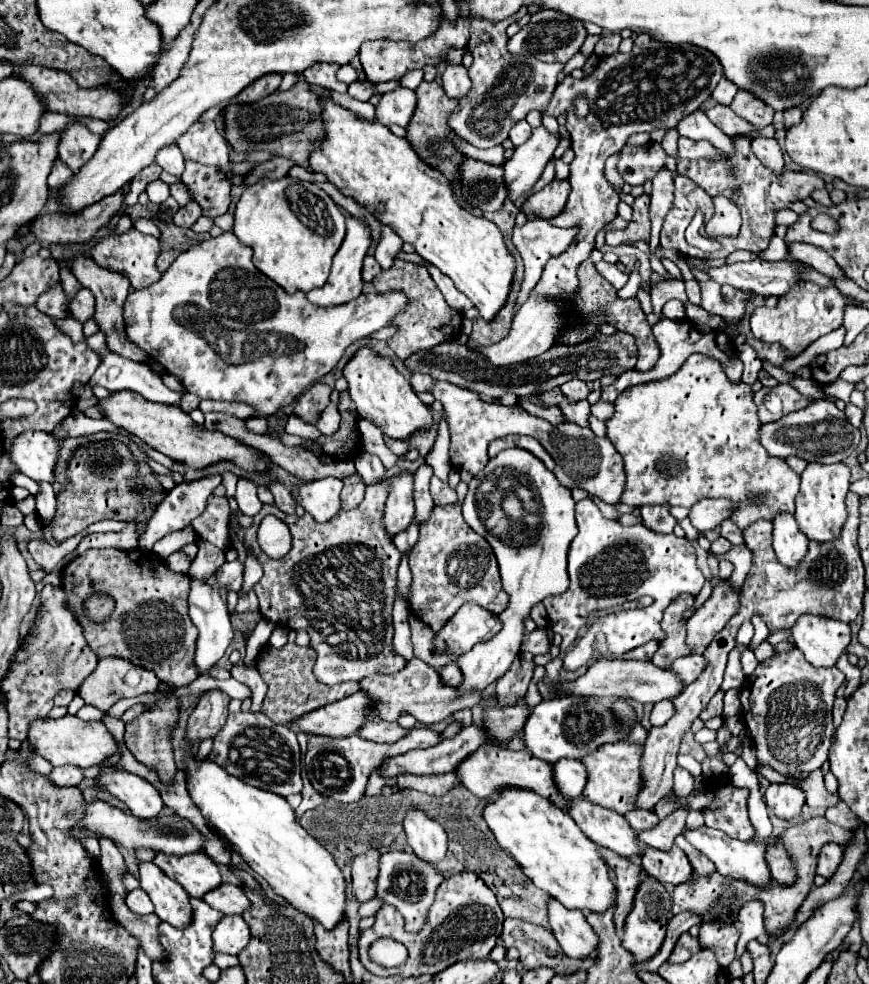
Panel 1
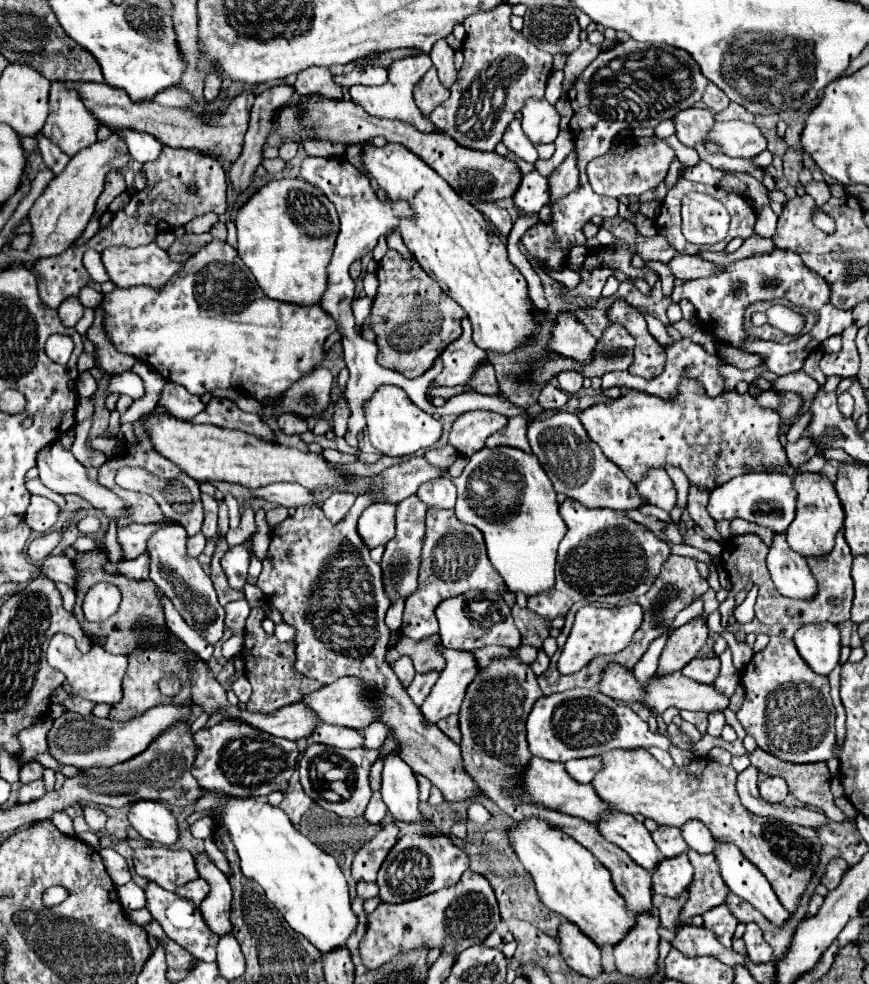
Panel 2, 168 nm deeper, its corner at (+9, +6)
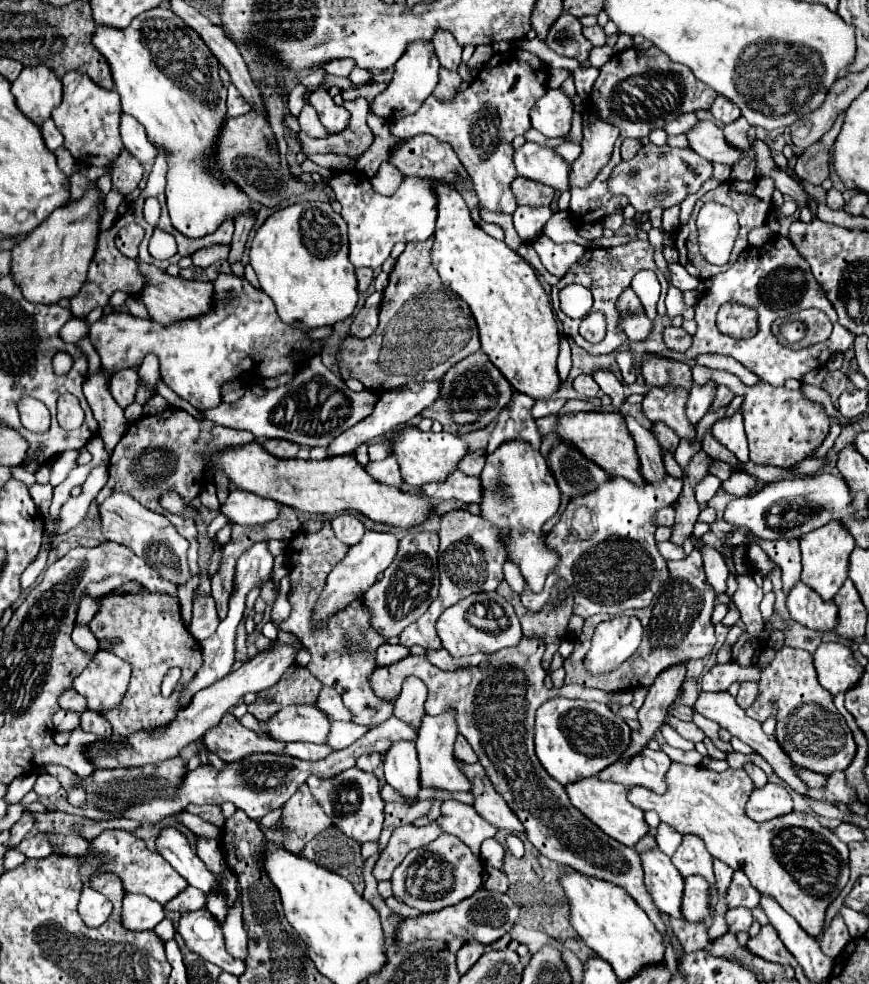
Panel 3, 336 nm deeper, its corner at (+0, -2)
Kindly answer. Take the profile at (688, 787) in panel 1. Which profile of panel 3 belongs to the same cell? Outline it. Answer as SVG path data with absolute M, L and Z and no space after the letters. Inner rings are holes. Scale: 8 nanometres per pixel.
M643 749L643 753L631 757L629 761L617 761L613 767L607 767L601 771L599 779L601 781L613 781L613 783L623 783L623 785L641 785L647 787L655 793L665 793L665 773L669 771L671 759L663 751L653 751L653 749Z

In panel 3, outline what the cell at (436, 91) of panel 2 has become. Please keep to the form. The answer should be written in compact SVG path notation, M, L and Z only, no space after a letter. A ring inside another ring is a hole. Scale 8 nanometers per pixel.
M445 67L439 69L439 83L433 91L433 95L437 99L443 99L443 101L449 101L455 93L457 93L457 87L461 85L461 77L457 71L449 71Z

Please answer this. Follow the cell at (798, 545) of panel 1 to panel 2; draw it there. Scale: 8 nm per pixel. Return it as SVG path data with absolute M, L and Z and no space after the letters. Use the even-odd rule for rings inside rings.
M784 533L774 535L766 563L770 577L782 595L810 599L816 593L816 581L806 565L806 559L788 547Z

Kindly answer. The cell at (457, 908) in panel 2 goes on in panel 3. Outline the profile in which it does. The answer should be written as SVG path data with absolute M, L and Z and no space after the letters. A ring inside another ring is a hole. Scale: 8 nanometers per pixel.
M479 889L475 895L471 895L469 899L461 901L457 905L445 907L435 913L421 915L417 919L403 919L403 923L397 929L397 941L411 943L417 939L439 939L439 941L449 943L453 937L463 937L465 941L477 939L483 945L491 945L493 941L503 937L513 927L517 917L519 917L519 907L513 903L513 899L509 895Z

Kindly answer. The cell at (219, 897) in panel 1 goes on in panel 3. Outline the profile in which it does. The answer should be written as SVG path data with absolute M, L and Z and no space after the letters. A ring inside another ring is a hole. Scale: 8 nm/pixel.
M187 887L185 891L181 891L177 897L173 897L169 903L165 903L163 907L169 909L169 911L179 911L179 913L185 913L185 911L197 911L197 909L203 909L205 907L205 895L201 895L201 891L197 891L195 887Z

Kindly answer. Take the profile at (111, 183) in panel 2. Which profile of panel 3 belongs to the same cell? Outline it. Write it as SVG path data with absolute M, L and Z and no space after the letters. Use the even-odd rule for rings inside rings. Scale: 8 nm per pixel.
M123 149L113 165L113 171L111 171L113 189L121 191L123 195L135 191L143 173L145 173L145 169L139 163L139 159L133 159L133 155L129 155L129 151Z

